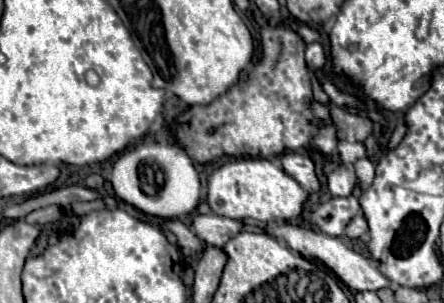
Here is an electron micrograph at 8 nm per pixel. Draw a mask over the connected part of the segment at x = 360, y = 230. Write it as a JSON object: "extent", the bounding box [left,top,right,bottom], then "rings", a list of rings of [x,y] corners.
{"extent":[345,215,367,239],"rings":[[[361,215],[353,217],[353,221],[349,221],[349,225],[347,225],[347,231],[345,231],[345,235],[347,235],[349,239],[363,237],[365,233],[367,233],[367,221],[365,221],[365,217],[361,217]]]}

